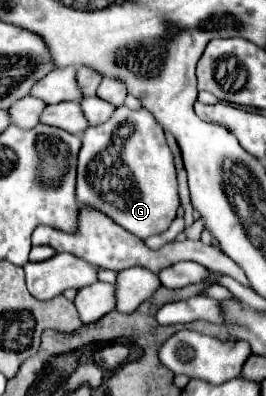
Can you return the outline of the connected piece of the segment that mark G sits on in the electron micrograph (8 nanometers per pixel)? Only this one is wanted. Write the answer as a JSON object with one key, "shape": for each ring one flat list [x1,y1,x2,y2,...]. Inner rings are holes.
{"shape":[[120,106,104,124,92,126,82,134,76,182,80,206,106,214,118,226,144,240,164,232,176,218,180,206,176,186,176,170,164,130,146,108,130,110]]}

